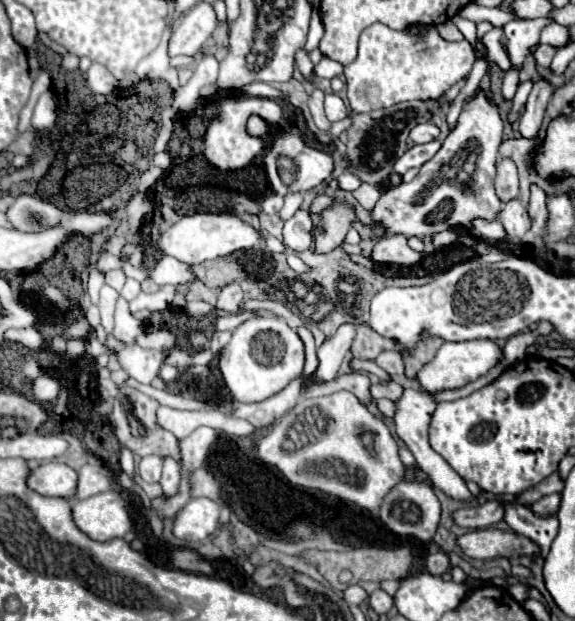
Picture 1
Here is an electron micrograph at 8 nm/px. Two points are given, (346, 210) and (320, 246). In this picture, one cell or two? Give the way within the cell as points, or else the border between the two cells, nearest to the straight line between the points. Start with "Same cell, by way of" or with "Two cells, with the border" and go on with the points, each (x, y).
Same cell, by way of (322, 244)

